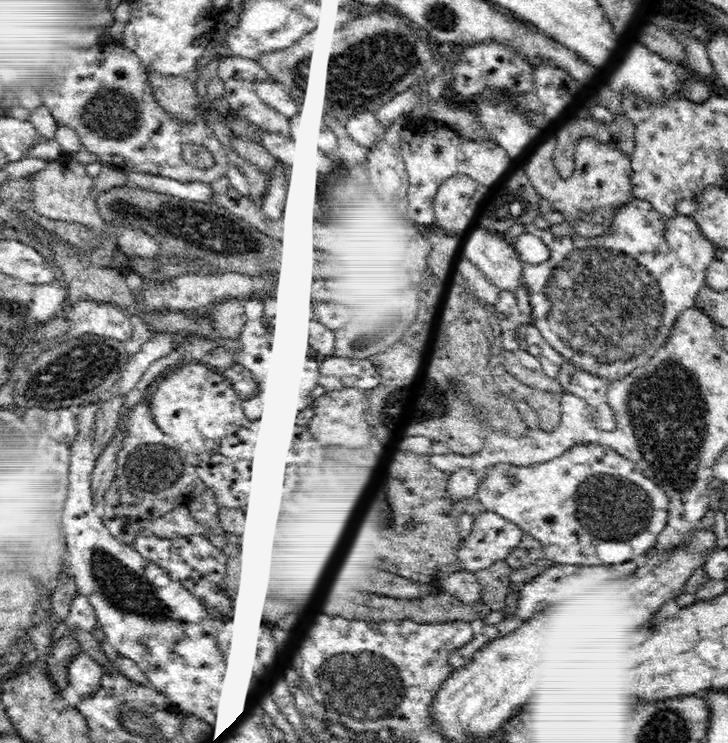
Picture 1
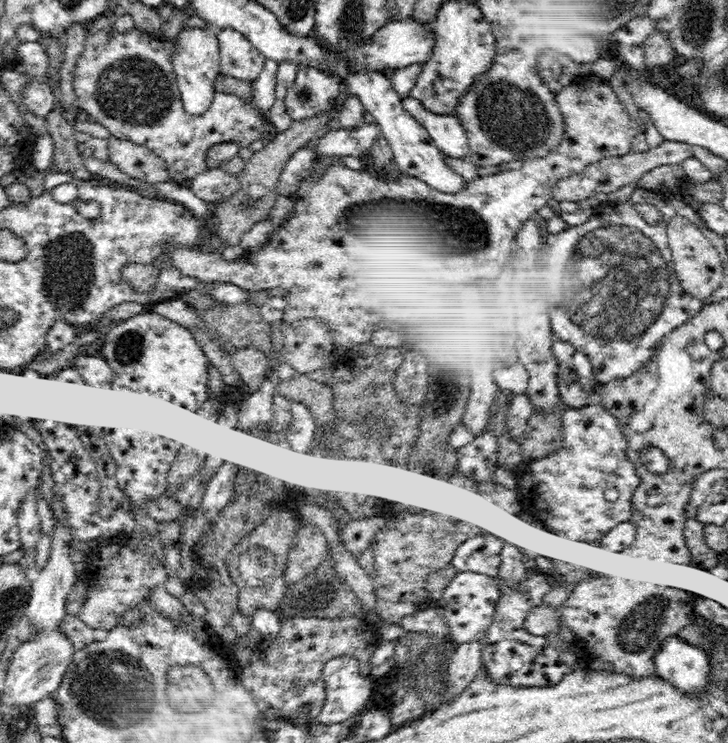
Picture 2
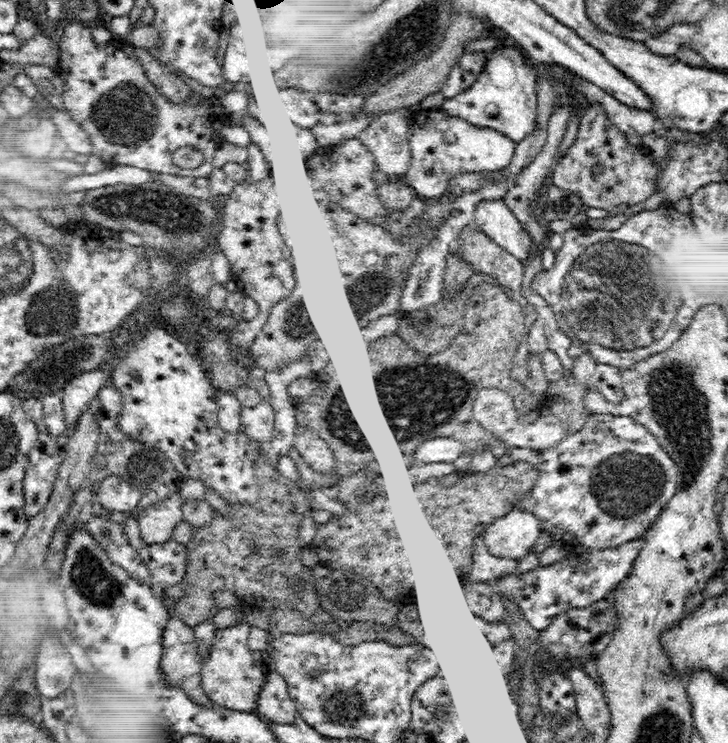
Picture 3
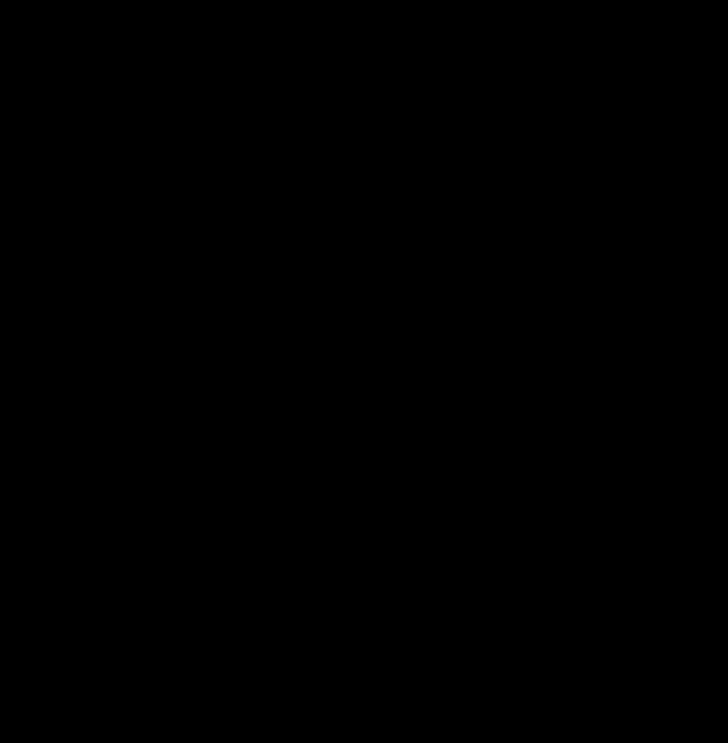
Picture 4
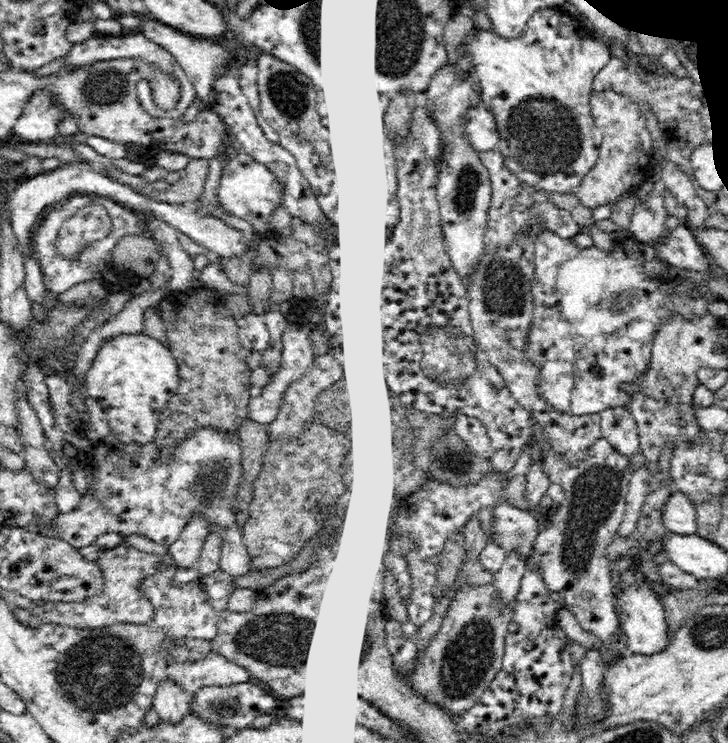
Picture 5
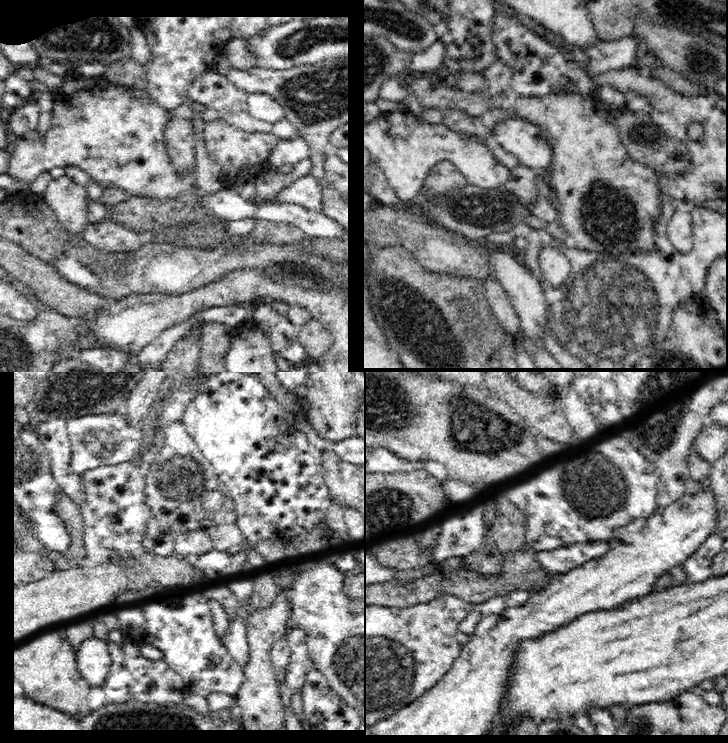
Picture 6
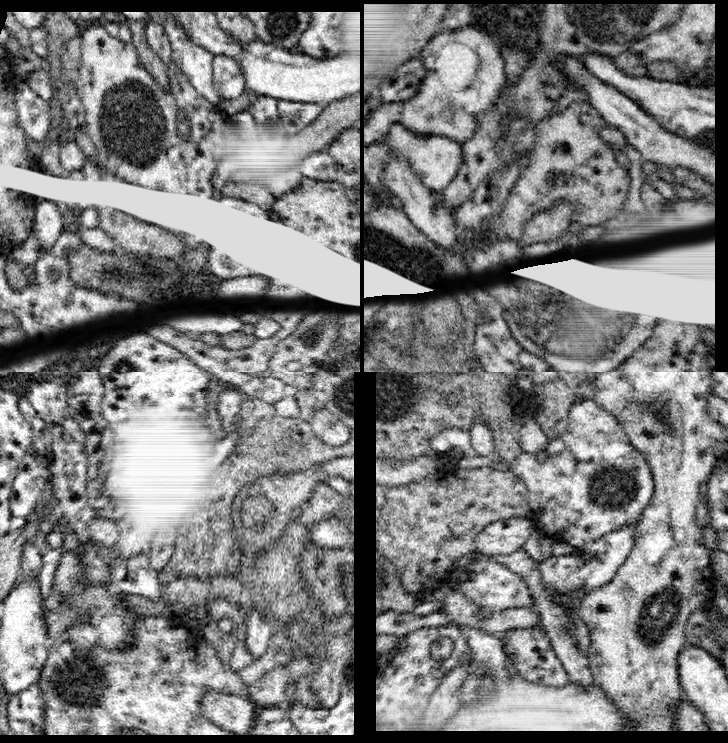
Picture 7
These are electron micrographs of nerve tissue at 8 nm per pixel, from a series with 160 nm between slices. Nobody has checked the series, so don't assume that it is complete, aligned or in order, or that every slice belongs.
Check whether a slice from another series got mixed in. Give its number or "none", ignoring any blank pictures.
none

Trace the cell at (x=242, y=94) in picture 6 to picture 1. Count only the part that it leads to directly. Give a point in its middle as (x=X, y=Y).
(x=242, y=94)

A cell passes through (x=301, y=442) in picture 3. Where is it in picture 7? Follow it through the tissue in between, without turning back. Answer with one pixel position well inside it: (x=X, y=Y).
(x=329, y=428)

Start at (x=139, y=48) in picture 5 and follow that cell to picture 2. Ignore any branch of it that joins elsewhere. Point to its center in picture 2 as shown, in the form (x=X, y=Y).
(x=196, y=63)

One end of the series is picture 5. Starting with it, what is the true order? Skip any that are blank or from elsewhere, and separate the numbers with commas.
5, 2, 7, 3, 1, 6

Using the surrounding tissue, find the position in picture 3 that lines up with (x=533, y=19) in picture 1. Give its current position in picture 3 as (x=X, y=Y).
(x=536, y=6)

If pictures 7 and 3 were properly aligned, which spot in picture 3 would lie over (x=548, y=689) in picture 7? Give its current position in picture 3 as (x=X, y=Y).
(x=555, y=693)

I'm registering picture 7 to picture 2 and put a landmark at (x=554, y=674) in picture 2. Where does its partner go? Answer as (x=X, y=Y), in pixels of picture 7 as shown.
(x=558, y=667)

